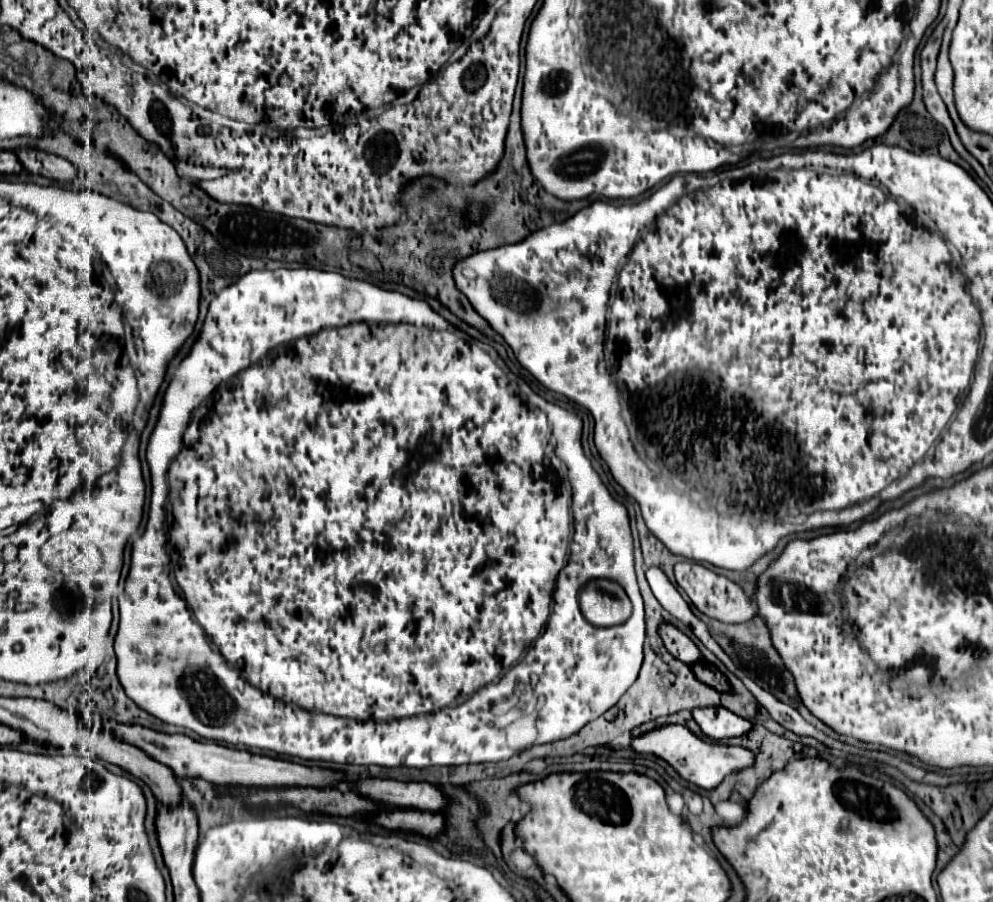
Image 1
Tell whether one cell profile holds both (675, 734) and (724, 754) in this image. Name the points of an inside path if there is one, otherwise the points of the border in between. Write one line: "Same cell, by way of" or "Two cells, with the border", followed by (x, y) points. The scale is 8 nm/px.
Same cell, by way of (693, 755)

